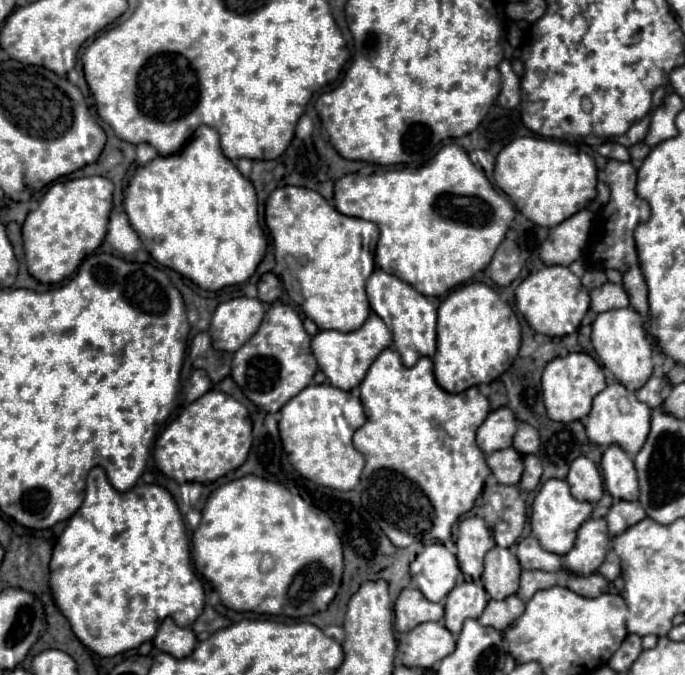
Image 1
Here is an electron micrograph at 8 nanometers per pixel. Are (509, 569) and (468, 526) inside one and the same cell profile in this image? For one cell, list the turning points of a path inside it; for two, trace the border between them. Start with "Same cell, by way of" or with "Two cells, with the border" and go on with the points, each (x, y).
Two cells, with the border (480, 582), (480, 579), (484, 571), (484, 560), (486, 554), (490, 552), (492, 548), (495, 548), (497, 545)

